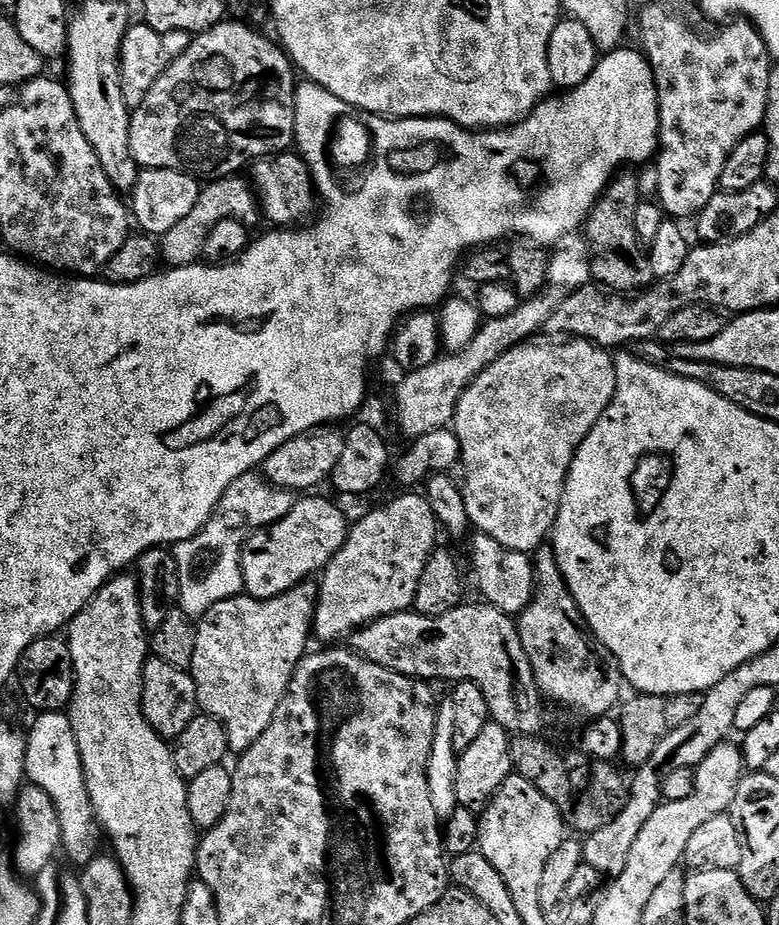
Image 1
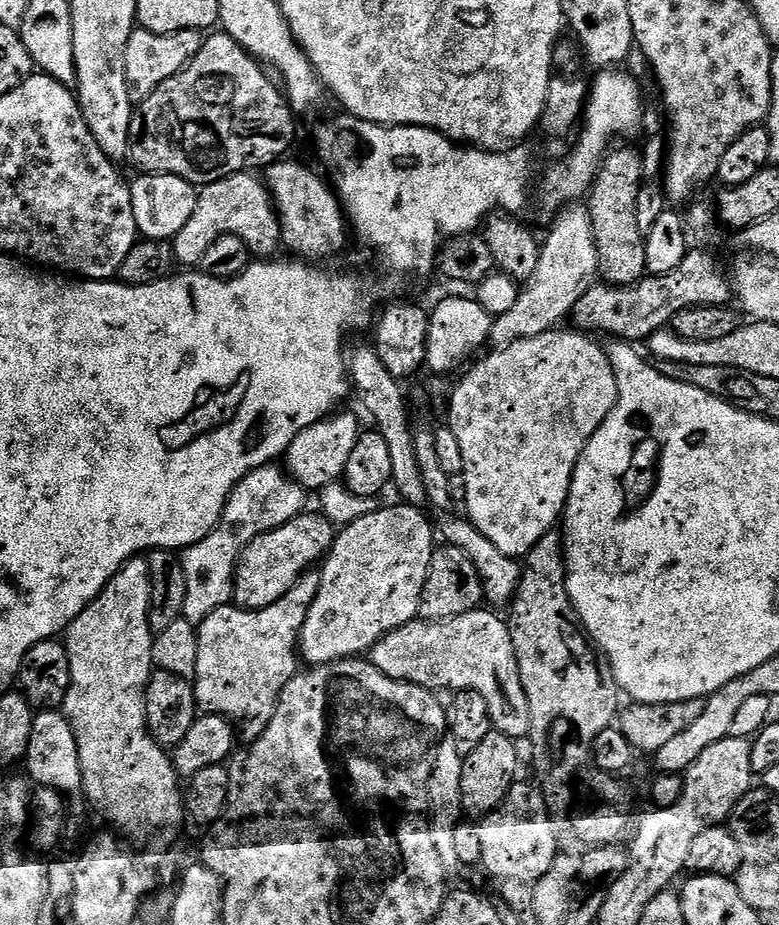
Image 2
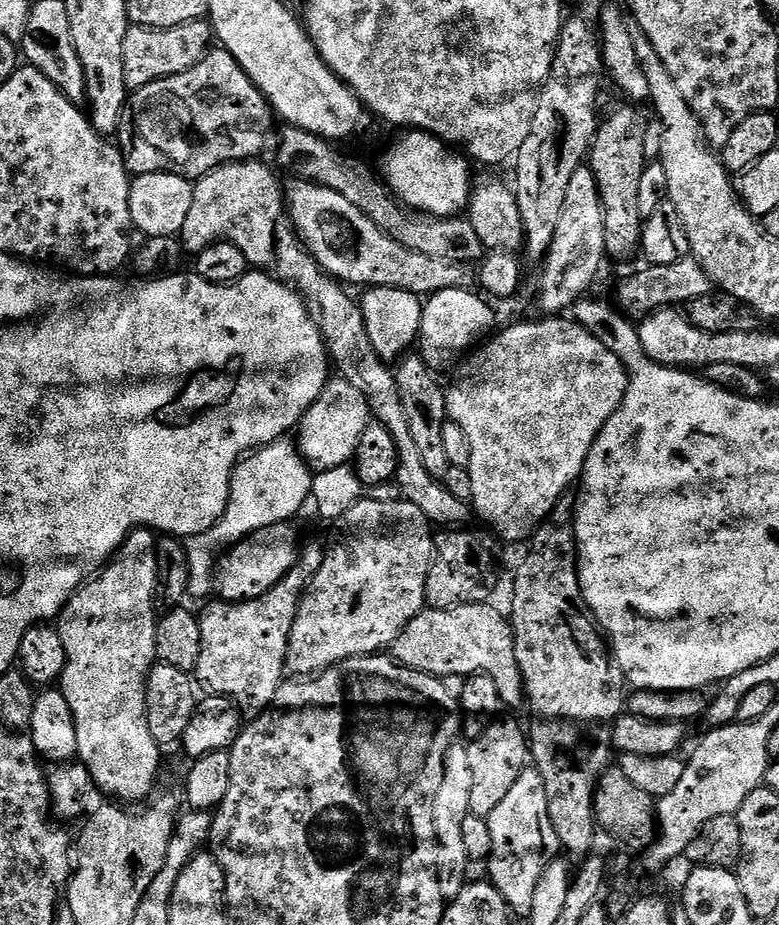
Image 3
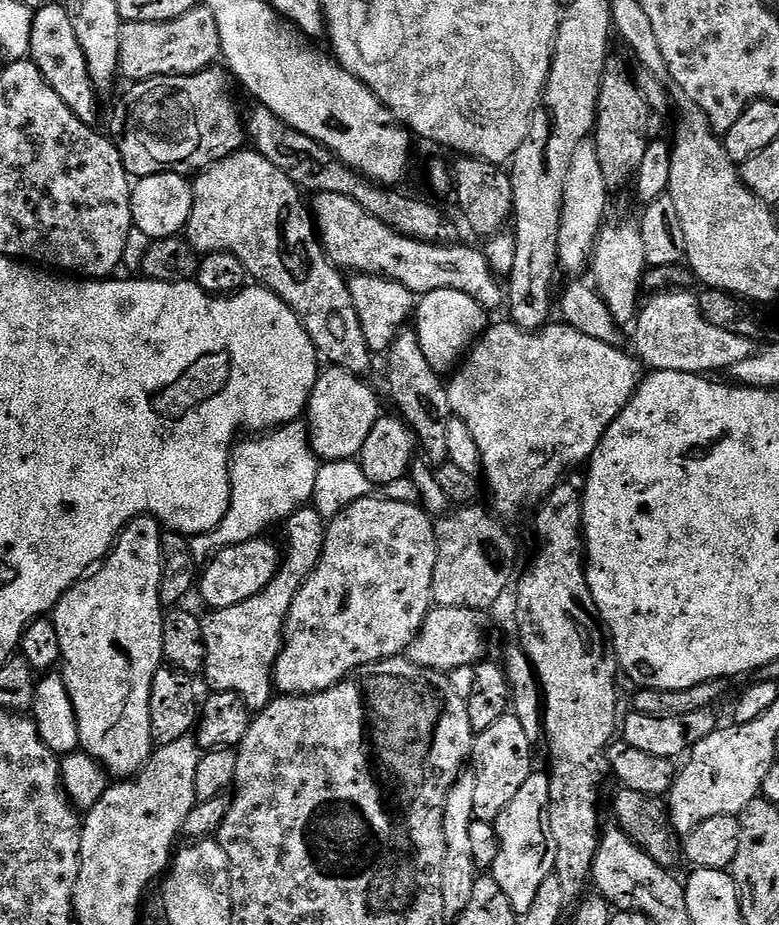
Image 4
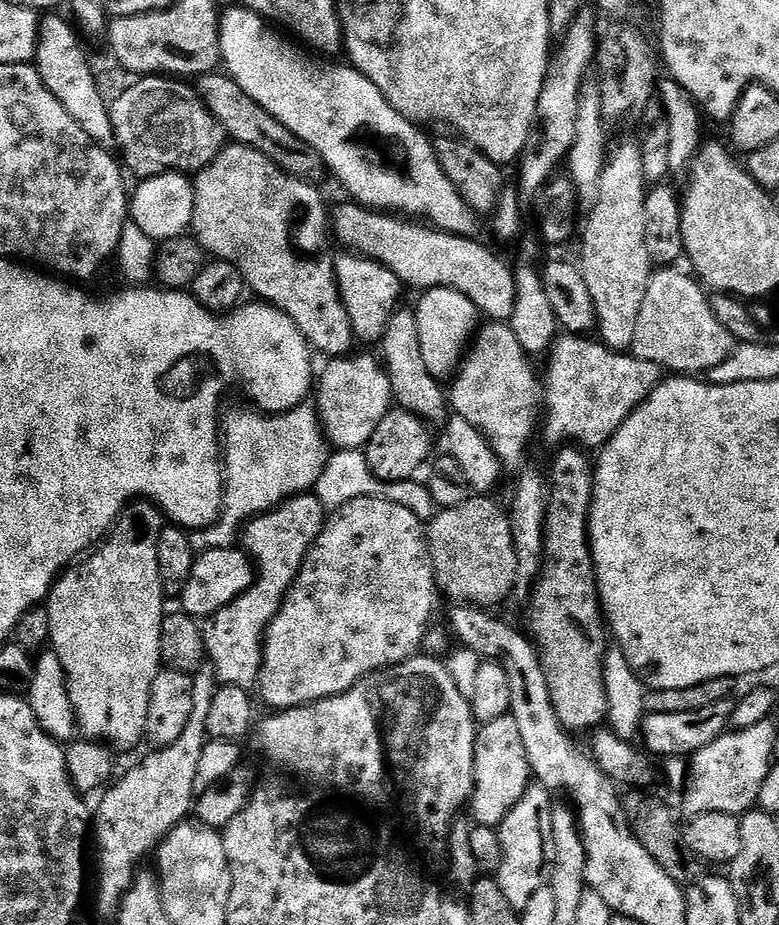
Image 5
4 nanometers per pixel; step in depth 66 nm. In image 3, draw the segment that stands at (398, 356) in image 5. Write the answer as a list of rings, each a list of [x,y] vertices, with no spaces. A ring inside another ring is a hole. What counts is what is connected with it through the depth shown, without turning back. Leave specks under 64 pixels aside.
[[[408,354],[395,365],[398,394],[402,394],[402,406],[406,406],[407,422],[413,435],[426,472],[432,478],[443,481],[451,468],[451,456],[446,450],[444,427],[448,423],[448,398],[445,385],[440,385],[441,377],[418,354]]]

